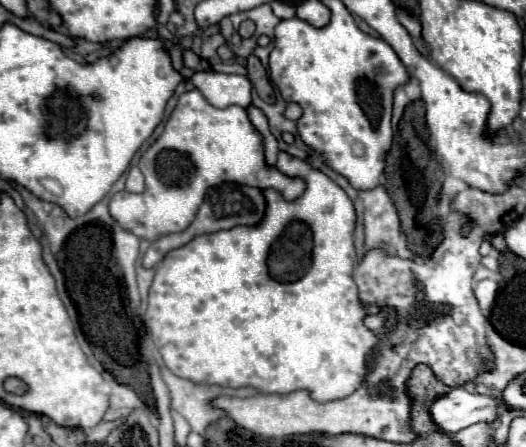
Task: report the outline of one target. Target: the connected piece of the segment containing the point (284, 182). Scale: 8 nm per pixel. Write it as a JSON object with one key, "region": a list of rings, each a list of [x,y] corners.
{"region":[[[198,89],[186,91],[178,97],[178,105],[168,117],[162,135],[142,155],[140,169],[144,169],[146,191],[120,191],[110,199],[108,209],[124,231],[146,241],[154,241],[158,235],[184,231],[184,227],[196,217],[206,189],[216,183],[232,181],[258,189],[272,187],[286,199],[296,199],[304,191],[300,179],[288,179],[286,175],[280,175],[276,167],[270,169],[264,163],[260,133],[252,127],[244,107],[230,105],[226,109],[216,109]]]}

